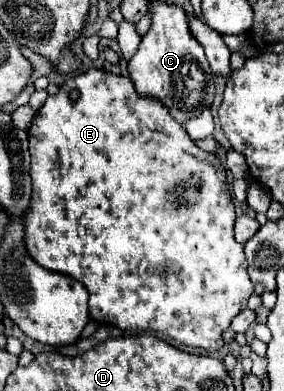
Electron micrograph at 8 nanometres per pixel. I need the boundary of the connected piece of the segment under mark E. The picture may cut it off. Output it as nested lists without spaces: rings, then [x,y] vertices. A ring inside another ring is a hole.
[[[88,69],[86,73],[68,79],[62,87],[60,93],[50,95],[46,103],[38,109],[30,129],[30,177],[32,177],[32,199],[30,199],[30,209],[26,211],[24,225],[26,225],[26,251],[38,265],[44,269],[74,277],[80,281],[88,293],[90,293],[90,317],[102,325],[116,325],[124,331],[132,333],[158,333],[158,335],[168,335],[174,341],[180,341],[184,345],[192,347],[204,347],[204,349],[220,349],[224,345],[222,341],[222,331],[230,327],[230,321],[246,307],[248,297],[254,293],[252,281],[246,271],[246,257],[244,257],[244,247],[234,241],[234,205],[230,197],[230,187],[226,181],[226,171],[220,165],[218,157],[212,153],[202,151],[184,131],[182,125],[178,125],[166,107],[158,103],[158,99],[152,97],[140,97],[134,91],[134,83],[130,77],[114,75],[104,69]],[[70,91],[78,91],[78,99],[70,99]]]

